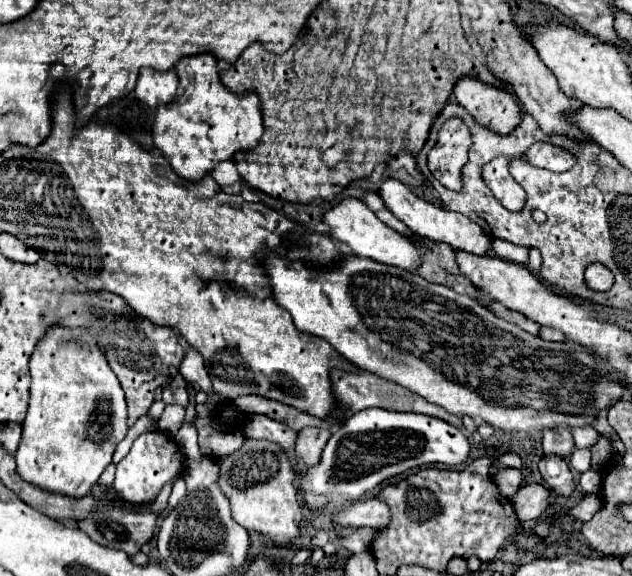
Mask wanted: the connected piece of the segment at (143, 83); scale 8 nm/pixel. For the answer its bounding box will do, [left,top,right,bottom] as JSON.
[135,67,177,107]

